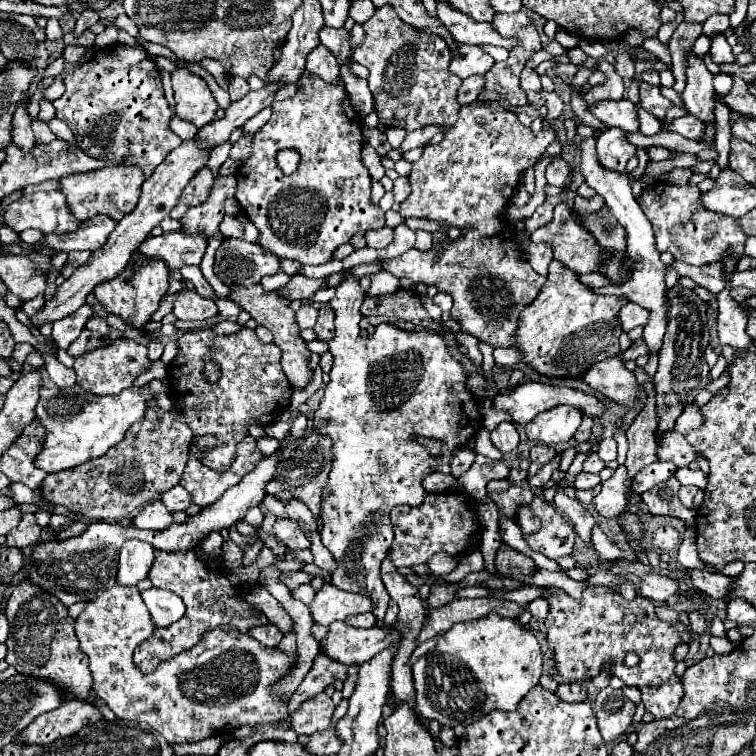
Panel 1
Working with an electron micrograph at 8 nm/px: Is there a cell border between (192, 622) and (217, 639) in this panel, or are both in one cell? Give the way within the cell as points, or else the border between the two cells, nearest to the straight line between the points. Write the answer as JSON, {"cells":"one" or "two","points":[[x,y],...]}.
{"cells":"two","points":[[159,666],[163,661],[171,659],[171,657],[198,645],[205,633],[217,627],[229,626],[238,629],[241,633],[248,633]]}

